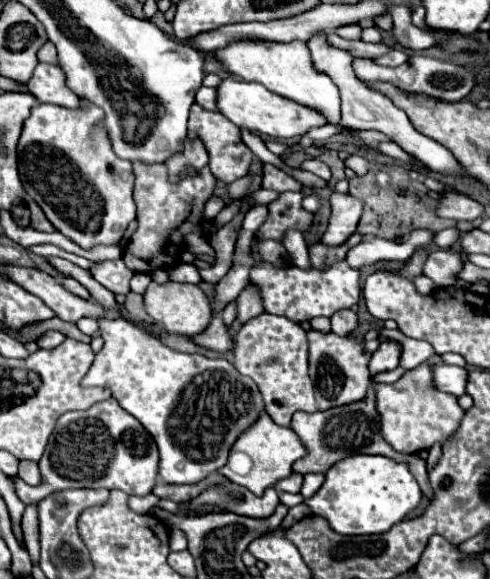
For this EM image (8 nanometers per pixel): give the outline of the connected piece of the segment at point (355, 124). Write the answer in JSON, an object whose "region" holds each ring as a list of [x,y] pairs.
{"region":[[[316,32],[314,36],[310,36],[310,40],[306,42],[310,56],[312,56],[312,64],[318,72],[326,74],[332,78],[332,82],[338,86],[340,90],[340,98],[342,98],[342,120],[338,124],[326,124],[322,128],[316,128],[314,132],[308,132],[306,136],[310,136],[314,142],[326,140],[330,136],[334,136],[336,132],[346,130],[378,130],[382,134],[386,134],[388,138],[392,138],[402,150],[406,150],[410,156],[414,156],[416,160],[420,160],[422,164],[426,164],[430,170],[448,174],[448,176],[458,176],[458,162],[454,160],[454,156],[450,156],[450,152],[446,152],[446,148],[442,148],[438,142],[422,136],[420,132],[414,130],[414,126],[408,122],[408,116],[396,108],[388,96],[384,96],[382,92],[372,90],[366,82],[362,82],[356,72],[354,72],[354,56],[342,48],[336,48],[332,44],[328,44],[328,36],[326,32]]]}

